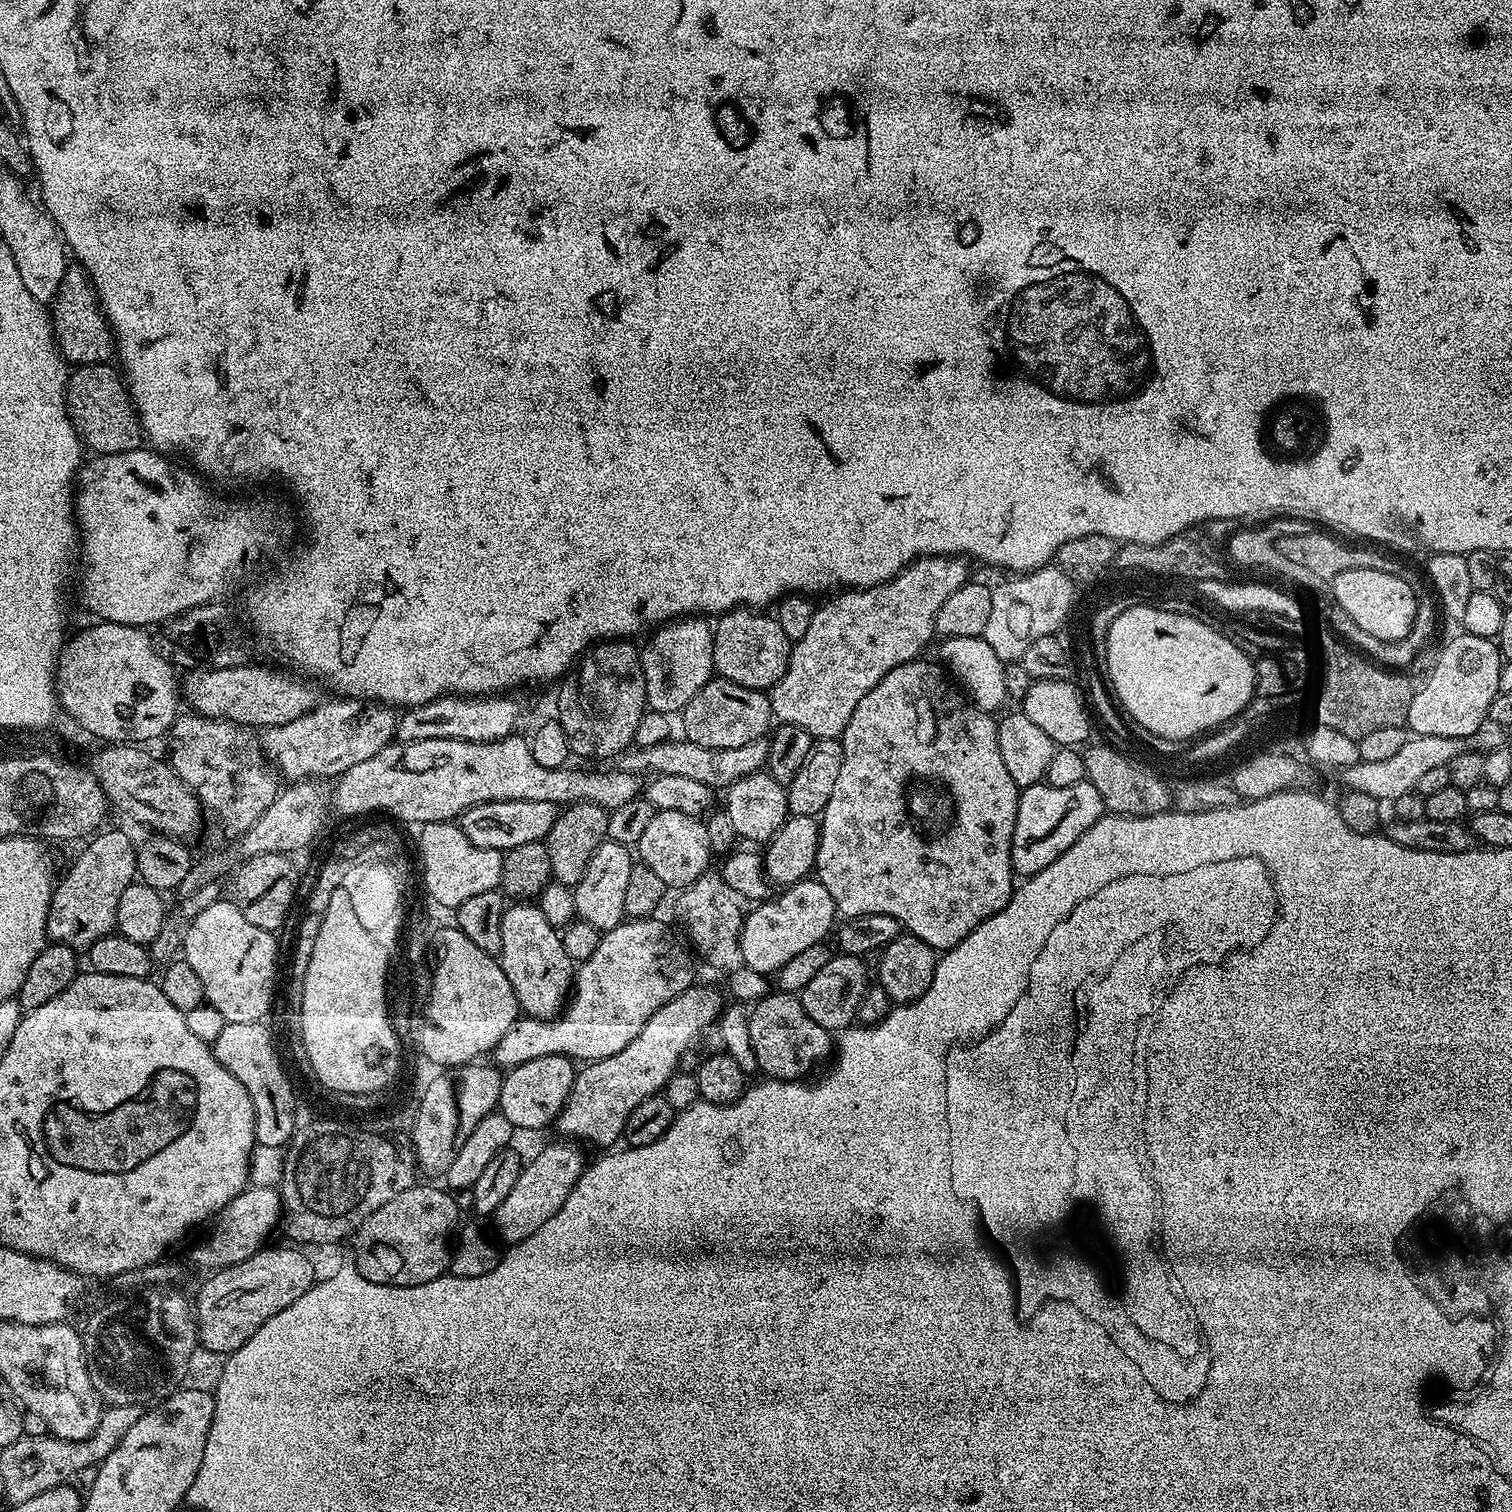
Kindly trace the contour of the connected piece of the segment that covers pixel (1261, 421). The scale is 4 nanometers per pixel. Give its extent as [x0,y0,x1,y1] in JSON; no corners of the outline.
[1257,394,1332,464]

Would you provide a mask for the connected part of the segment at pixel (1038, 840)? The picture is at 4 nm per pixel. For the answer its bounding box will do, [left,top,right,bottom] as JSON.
[1012,778,1105,878]

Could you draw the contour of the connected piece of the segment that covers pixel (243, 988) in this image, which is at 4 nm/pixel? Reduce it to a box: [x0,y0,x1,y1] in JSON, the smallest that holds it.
[182,898,277,1024]

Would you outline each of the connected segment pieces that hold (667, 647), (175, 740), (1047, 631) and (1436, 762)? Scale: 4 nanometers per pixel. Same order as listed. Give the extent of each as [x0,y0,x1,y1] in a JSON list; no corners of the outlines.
[[640,618,714,714],[167,714,278,834],[983,566,1078,662],[1338,726,1506,802]]

